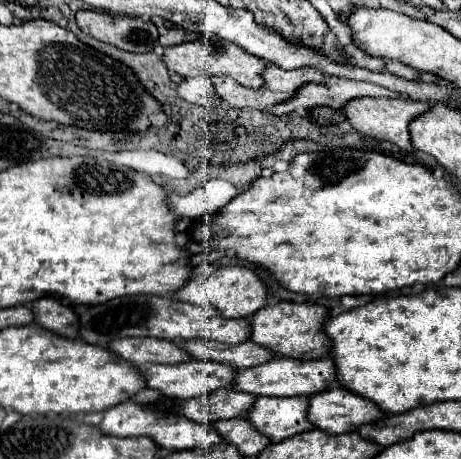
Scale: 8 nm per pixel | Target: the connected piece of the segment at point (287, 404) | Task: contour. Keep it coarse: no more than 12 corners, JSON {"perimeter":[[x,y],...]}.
{"perimeter":[[309,396],[257,398],[247,420],[273,442],[307,432]]}

